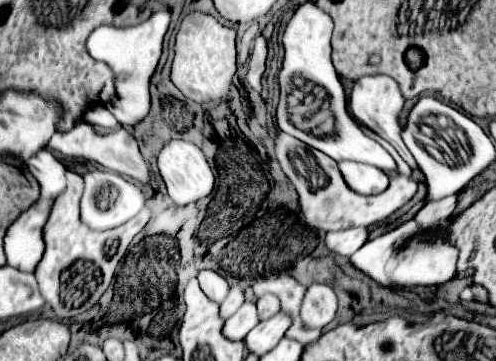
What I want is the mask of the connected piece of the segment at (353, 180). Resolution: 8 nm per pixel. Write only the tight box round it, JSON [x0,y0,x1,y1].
[339,161,389,195]

